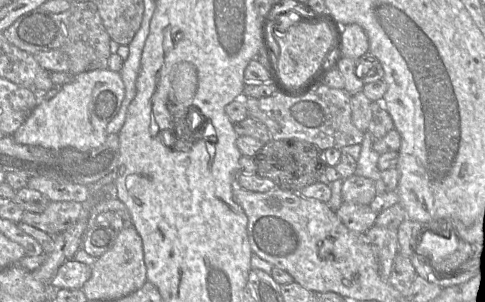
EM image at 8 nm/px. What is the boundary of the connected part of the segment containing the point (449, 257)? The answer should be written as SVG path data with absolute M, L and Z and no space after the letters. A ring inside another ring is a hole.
M426 230L418 238L416 252L424 257L425 263L431 265L435 271L448 273L464 262L468 247L453 230L449 237Z

